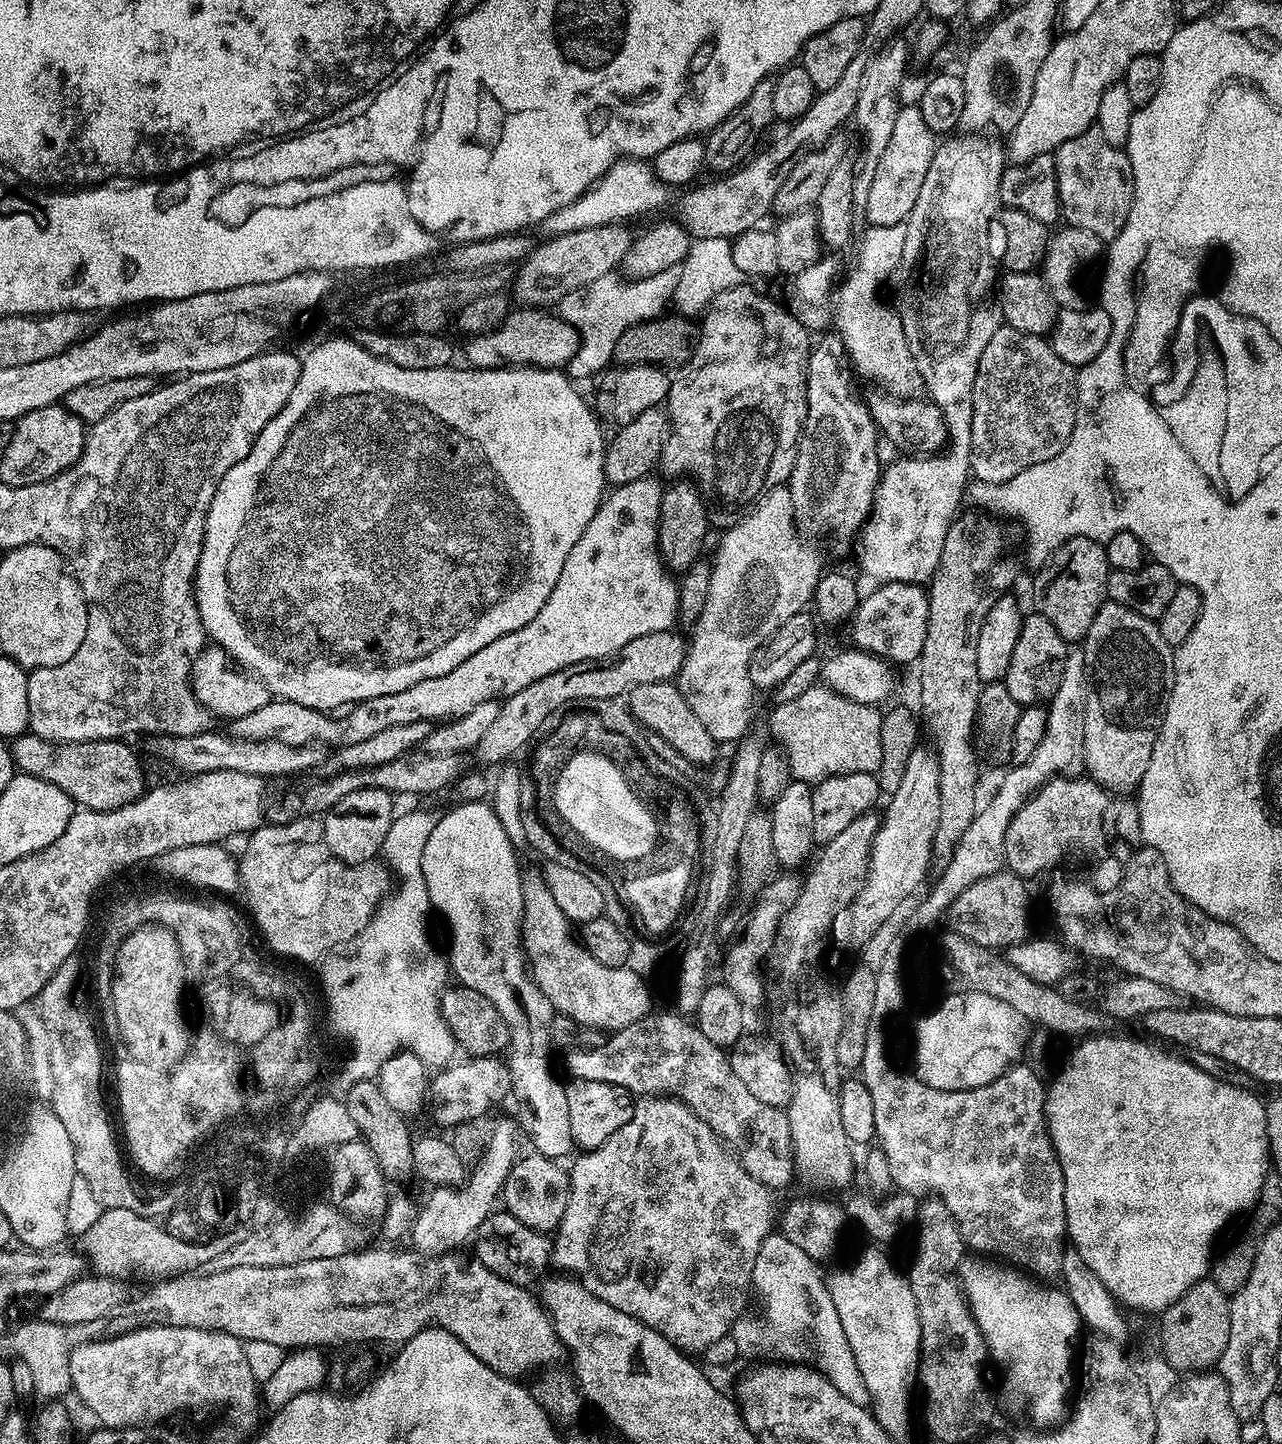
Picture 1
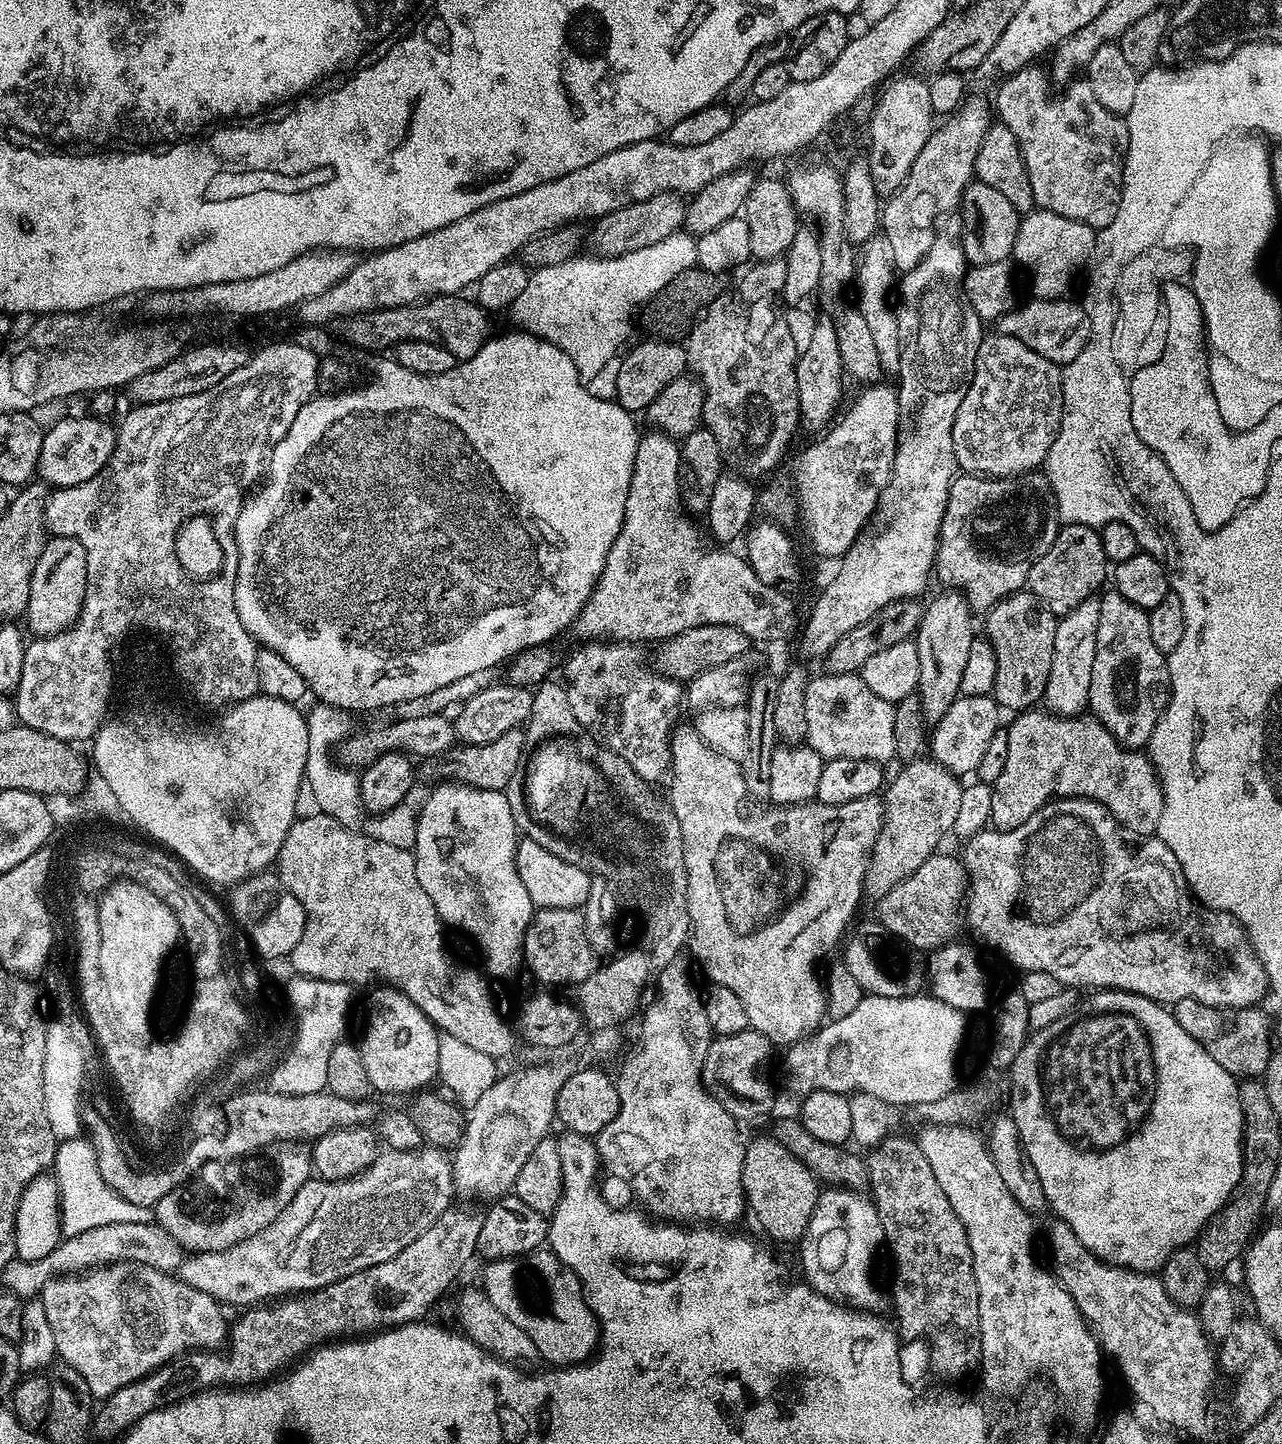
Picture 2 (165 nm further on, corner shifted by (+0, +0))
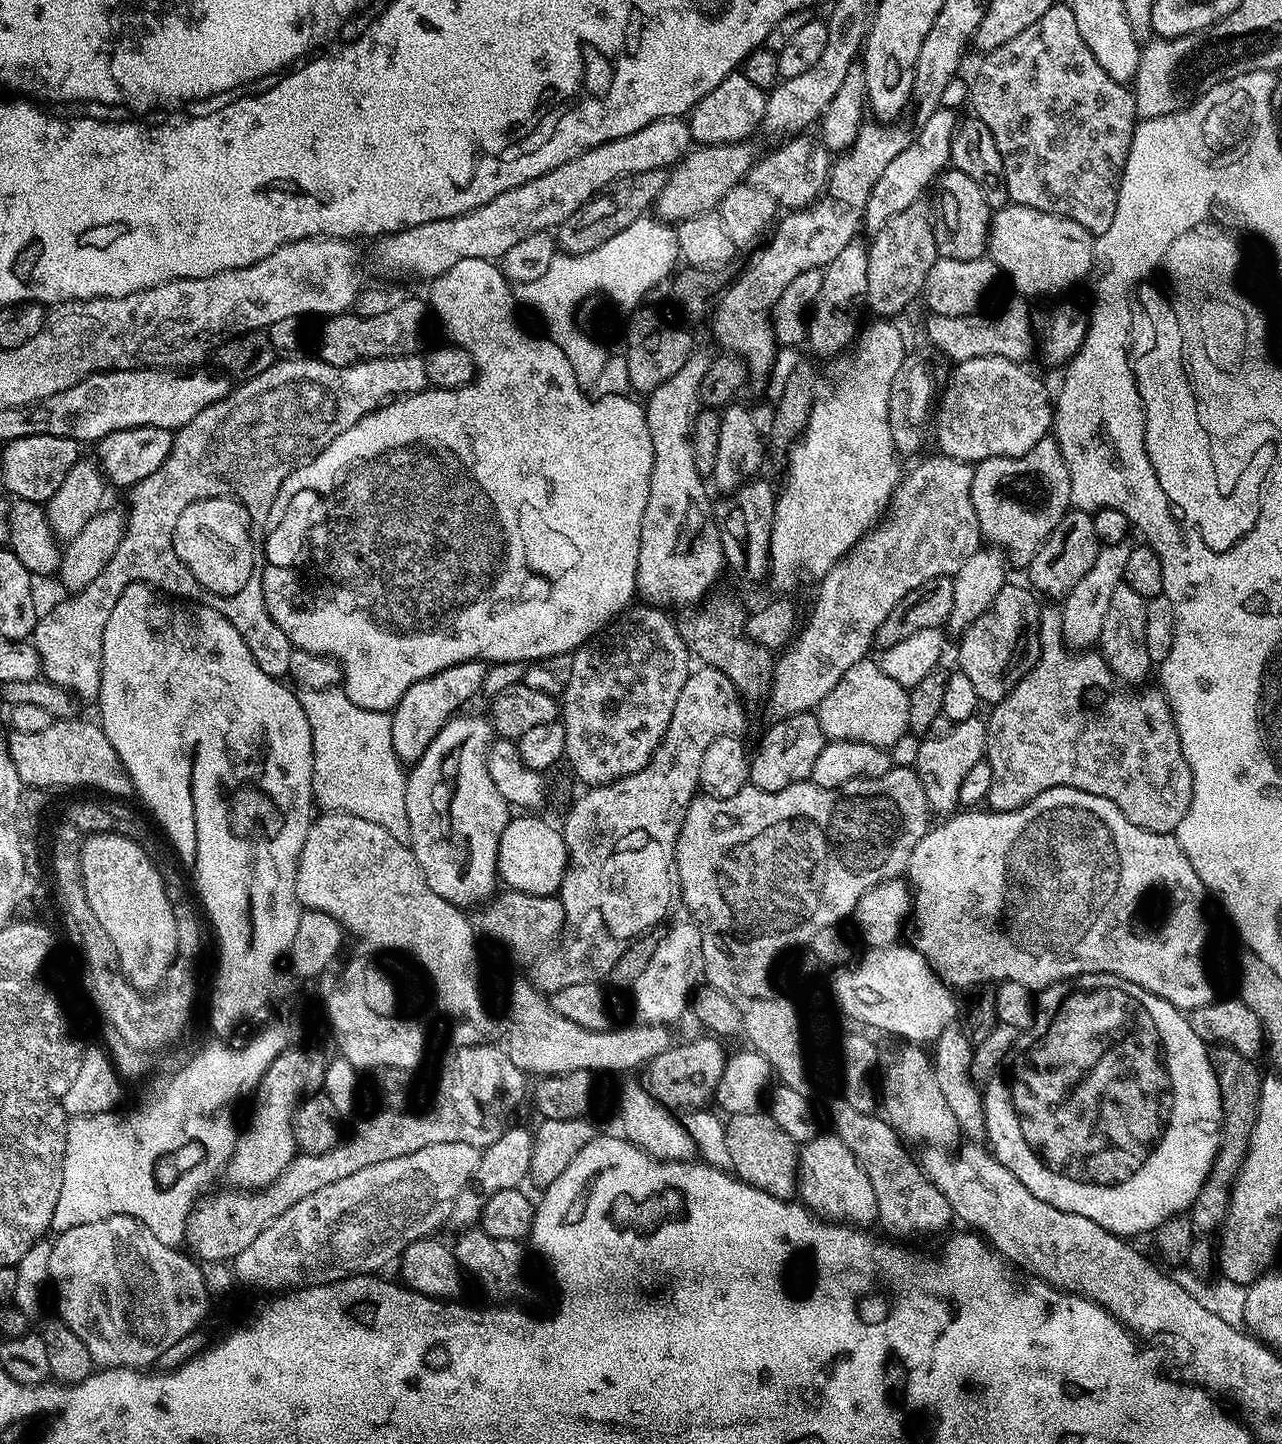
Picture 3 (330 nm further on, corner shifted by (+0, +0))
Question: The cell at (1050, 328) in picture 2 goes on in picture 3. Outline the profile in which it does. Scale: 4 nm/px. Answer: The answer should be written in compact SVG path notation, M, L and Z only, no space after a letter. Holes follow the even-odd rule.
M1015 298L1005 312L997 316L973 314L970 316L934 316L928 319L928 340L952 362L978 358L979 356L1001 356L1017 362L1027 361L1032 352L1032 316L1028 313L1029 301Z

